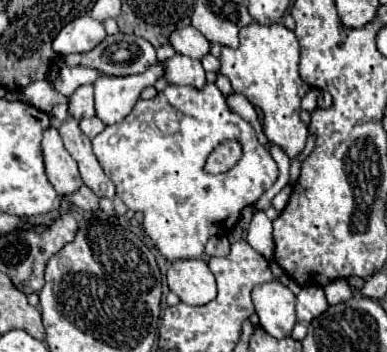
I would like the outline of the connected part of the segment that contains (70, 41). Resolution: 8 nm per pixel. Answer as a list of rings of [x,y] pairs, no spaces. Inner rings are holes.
[[[79,16],[69,22],[55,38],[53,50],[57,54],[73,54],[93,50],[107,36],[103,24],[91,16]]]

